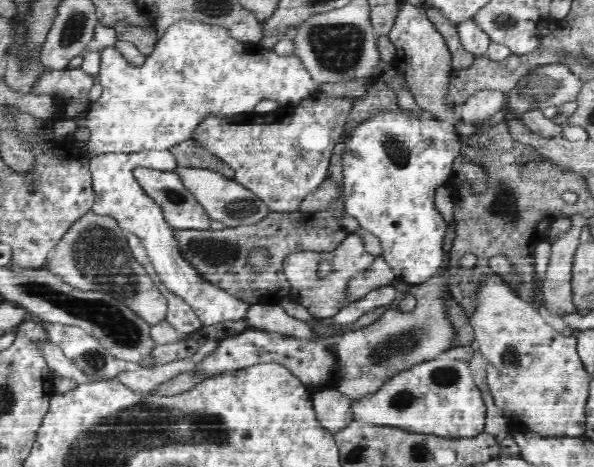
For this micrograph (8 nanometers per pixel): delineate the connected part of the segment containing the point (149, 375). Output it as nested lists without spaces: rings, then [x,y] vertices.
[[[206,340],[201,346],[198,346],[197,352],[192,357],[166,362],[152,368],[129,367],[126,371],[118,373],[116,379],[132,390],[148,393],[157,385],[178,377],[178,374],[194,369],[196,364],[216,349],[216,346],[216,341]]]

